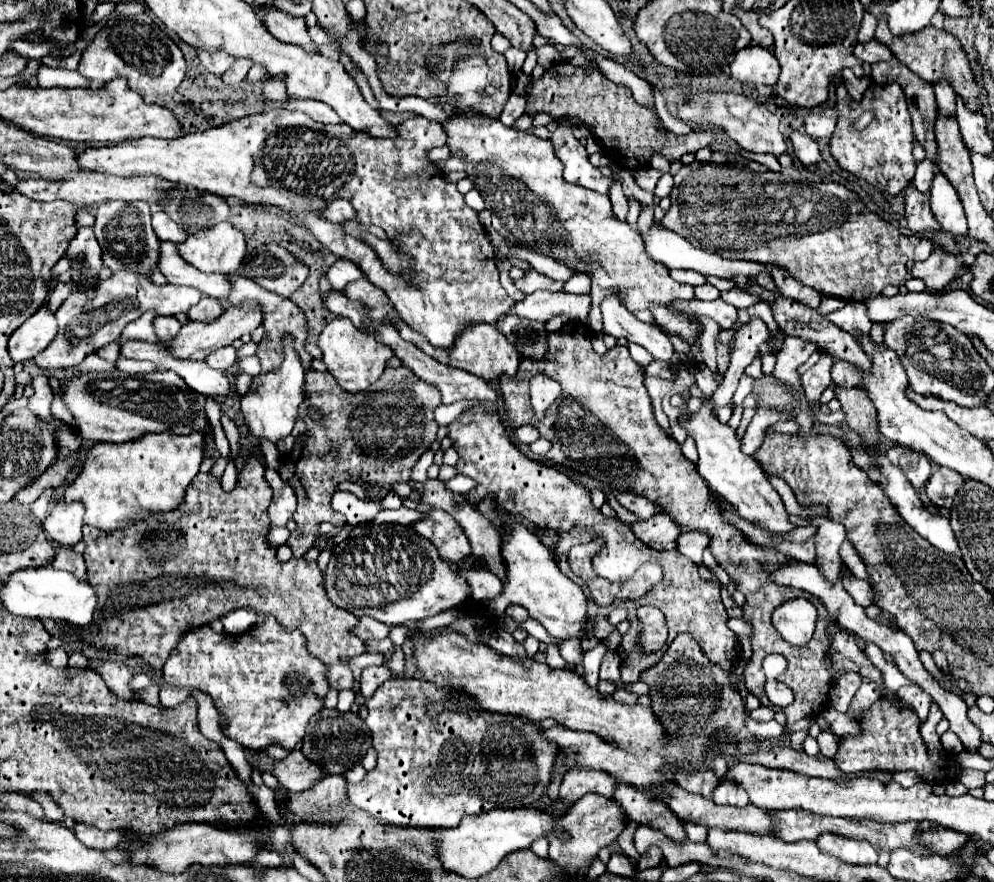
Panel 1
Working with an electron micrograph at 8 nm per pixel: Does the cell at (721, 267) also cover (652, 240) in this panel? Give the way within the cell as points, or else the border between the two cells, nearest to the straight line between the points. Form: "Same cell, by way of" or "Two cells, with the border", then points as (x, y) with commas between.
Same cell, by way of (687, 256)

